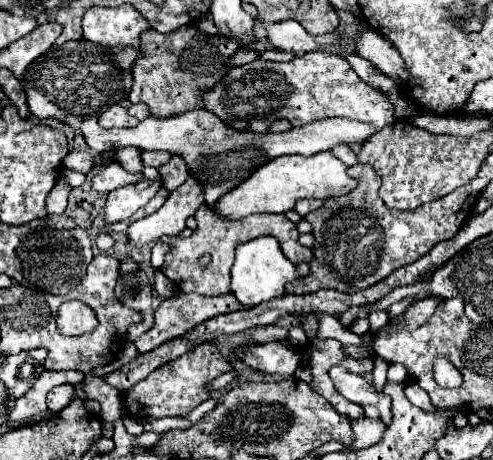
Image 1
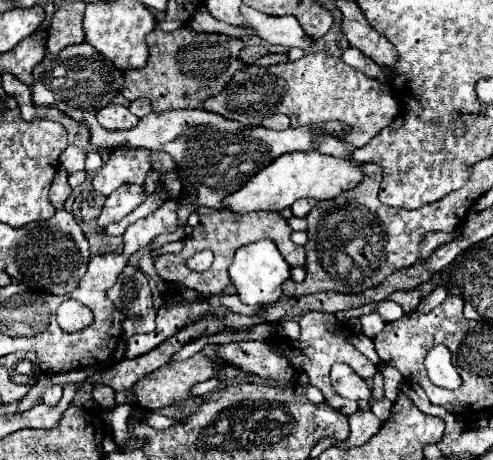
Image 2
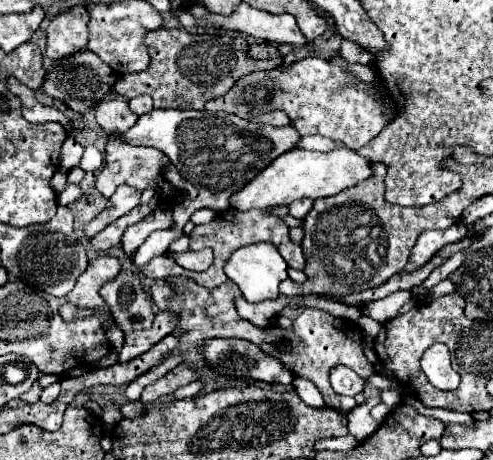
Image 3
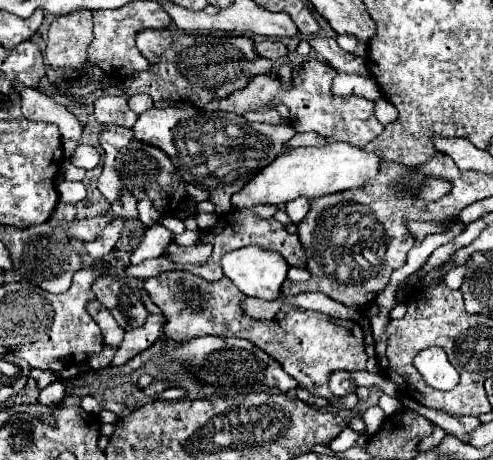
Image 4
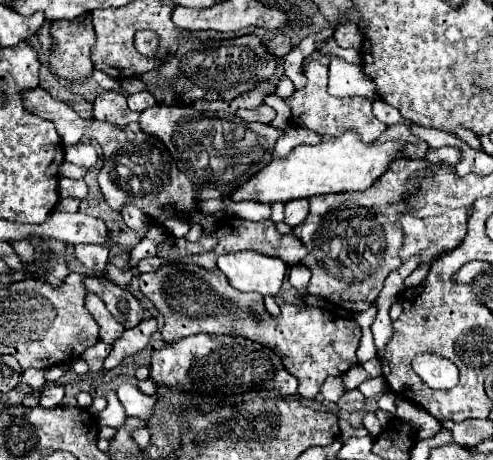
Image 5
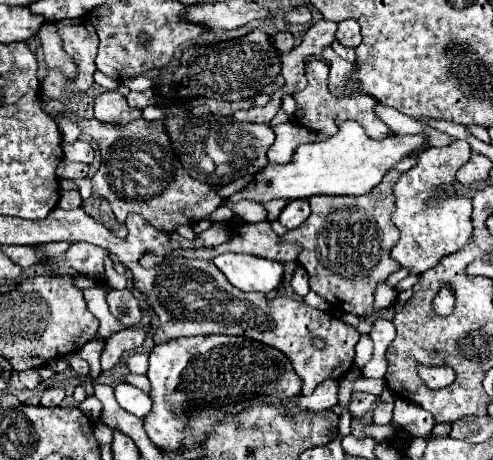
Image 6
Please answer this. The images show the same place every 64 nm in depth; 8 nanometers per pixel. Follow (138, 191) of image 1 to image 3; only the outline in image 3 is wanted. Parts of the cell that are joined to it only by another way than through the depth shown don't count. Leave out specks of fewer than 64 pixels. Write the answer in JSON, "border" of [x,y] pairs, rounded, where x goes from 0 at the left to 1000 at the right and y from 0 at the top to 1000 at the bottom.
{"border":[[[243,404],[235,417],[231,417],[231,426],[219,435],[219,443],[215,443],[215,452],[211,452],[211,461],[203,461],[187,483],[178,483],[174,491],[170,491],[170,509],[178,513],[178,517],[187,517],[187,513],[195,513],[207,496],[215,496],[227,478],[235,478],[235,474],[243,474],[243,470],[252,470],[252,465],[260,465],[268,454],[280,448],[280,435],[284,435],[284,417],[276,417],[272,409],[264,409],[264,404]]]}

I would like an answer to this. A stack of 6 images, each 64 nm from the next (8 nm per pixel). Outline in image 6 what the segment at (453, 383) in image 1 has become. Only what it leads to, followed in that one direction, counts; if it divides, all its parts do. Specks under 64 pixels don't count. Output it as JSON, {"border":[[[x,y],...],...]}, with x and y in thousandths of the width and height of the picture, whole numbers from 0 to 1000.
{"border":[[[848,796],[848,813],[872,846],[897,846],[925,822],[923,809],[909,796]]]}

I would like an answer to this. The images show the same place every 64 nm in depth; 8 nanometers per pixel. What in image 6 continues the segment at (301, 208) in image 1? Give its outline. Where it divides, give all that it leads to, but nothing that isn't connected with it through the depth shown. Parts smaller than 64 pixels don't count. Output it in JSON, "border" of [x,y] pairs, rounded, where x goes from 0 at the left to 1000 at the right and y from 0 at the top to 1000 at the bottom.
{"border":[[[588,435],[580,443],[580,452],[572,457],[564,483],[580,496],[580,500],[596,500],[604,496],[609,487],[617,487],[629,470],[629,448],[625,448],[625,435]]]}

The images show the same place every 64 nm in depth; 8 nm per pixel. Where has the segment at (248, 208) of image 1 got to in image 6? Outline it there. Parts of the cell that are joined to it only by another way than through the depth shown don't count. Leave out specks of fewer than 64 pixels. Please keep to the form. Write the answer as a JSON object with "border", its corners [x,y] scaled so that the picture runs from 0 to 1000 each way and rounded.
{"border":[[[702,261],[690,270],[686,291],[661,300],[653,309],[613,313],[600,322],[596,343],[584,357],[544,357],[531,374],[519,378],[515,396],[503,400],[499,413],[471,422],[462,435],[471,443],[487,435],[523,435],[544,439],[556,430],[629,430],[641,422],[682,422],[682,426],[730,426],[746,422],[779,378],[803,361],[815,343],[828,343],[840,326],[856,326],[872,317],[868,296],[836,291],[836,296],[803,296],[791,291],[783,300],[759,304],[751,300],[734,270],[722,261]]]}

